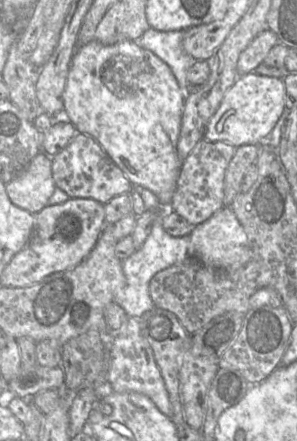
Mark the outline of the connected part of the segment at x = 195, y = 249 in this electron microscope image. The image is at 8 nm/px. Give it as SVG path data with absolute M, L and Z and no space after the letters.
M222 207L209 219L194 226L187 253L188 257L198 260L203 265L219 270L236 270L252 257L248 237L230 207Z

